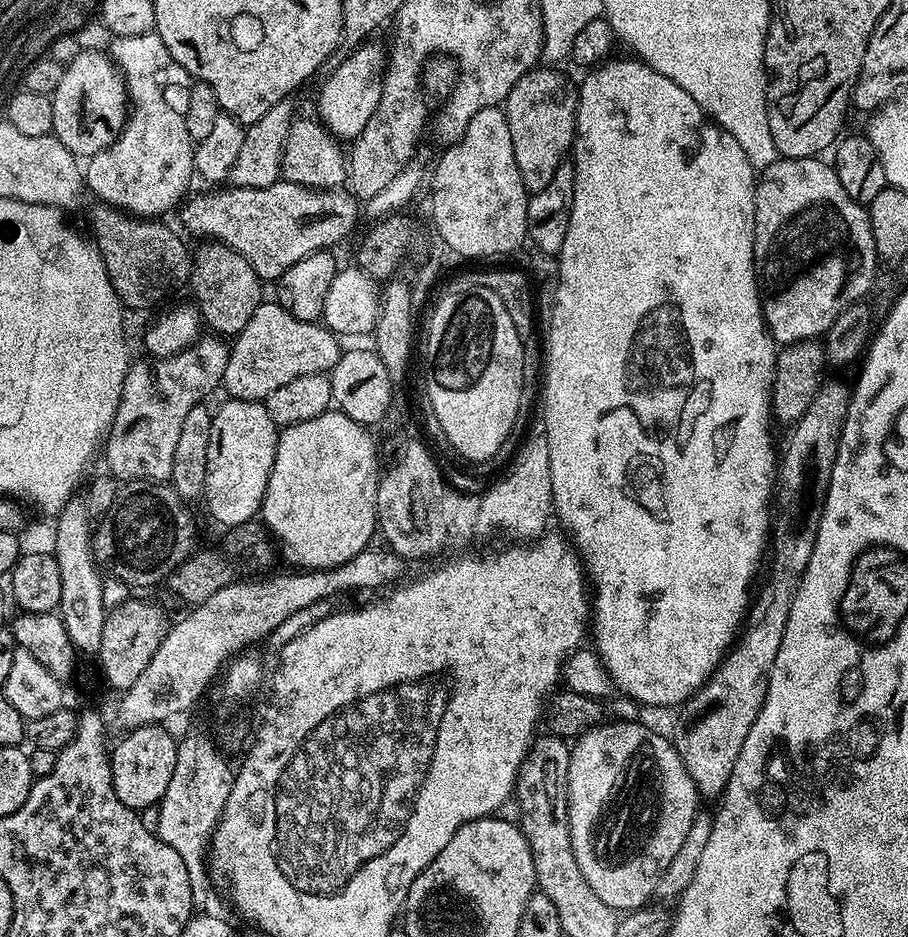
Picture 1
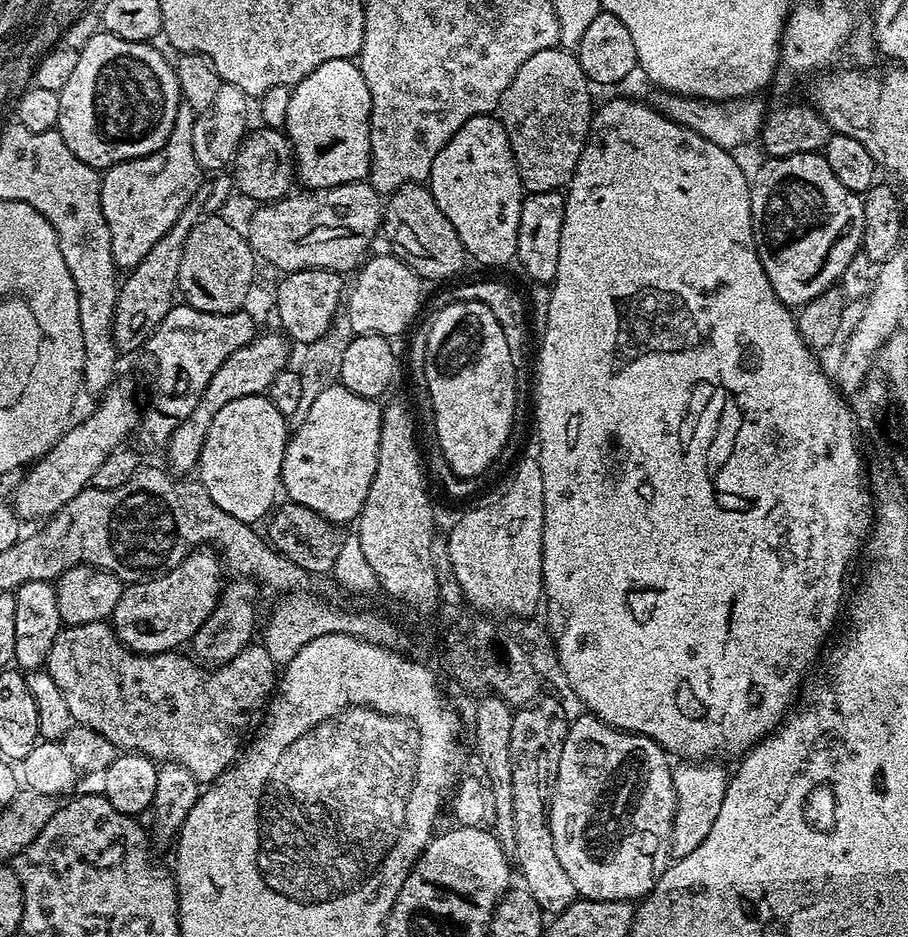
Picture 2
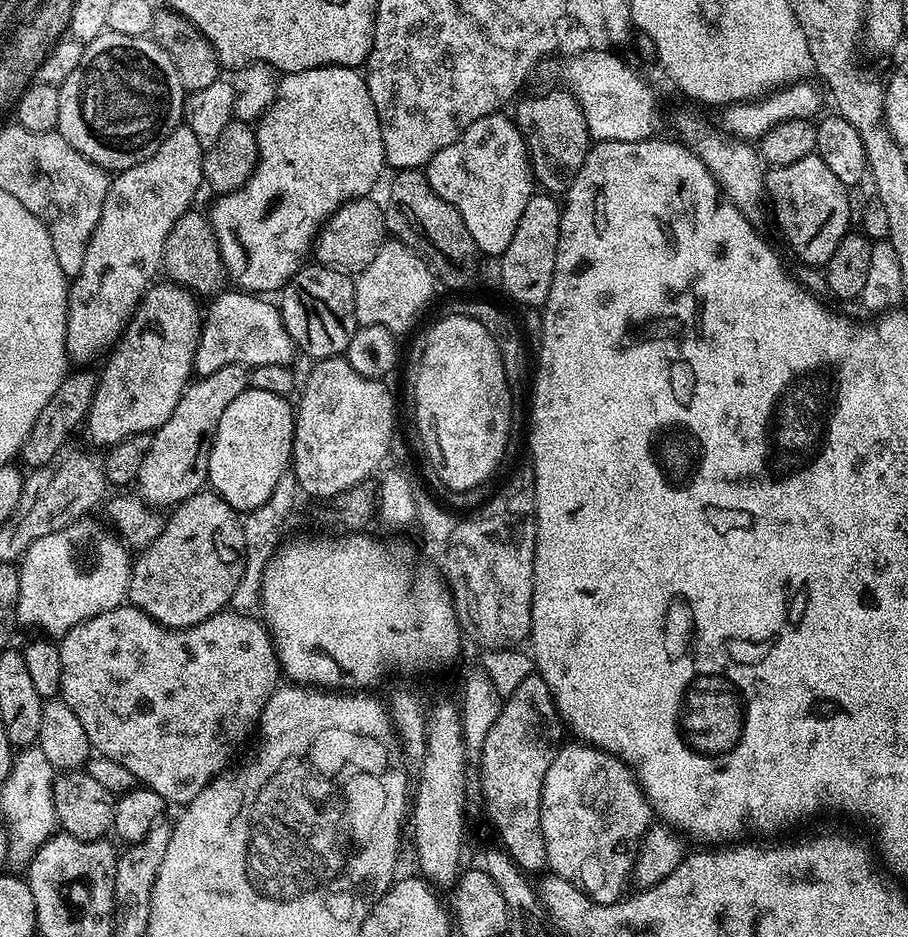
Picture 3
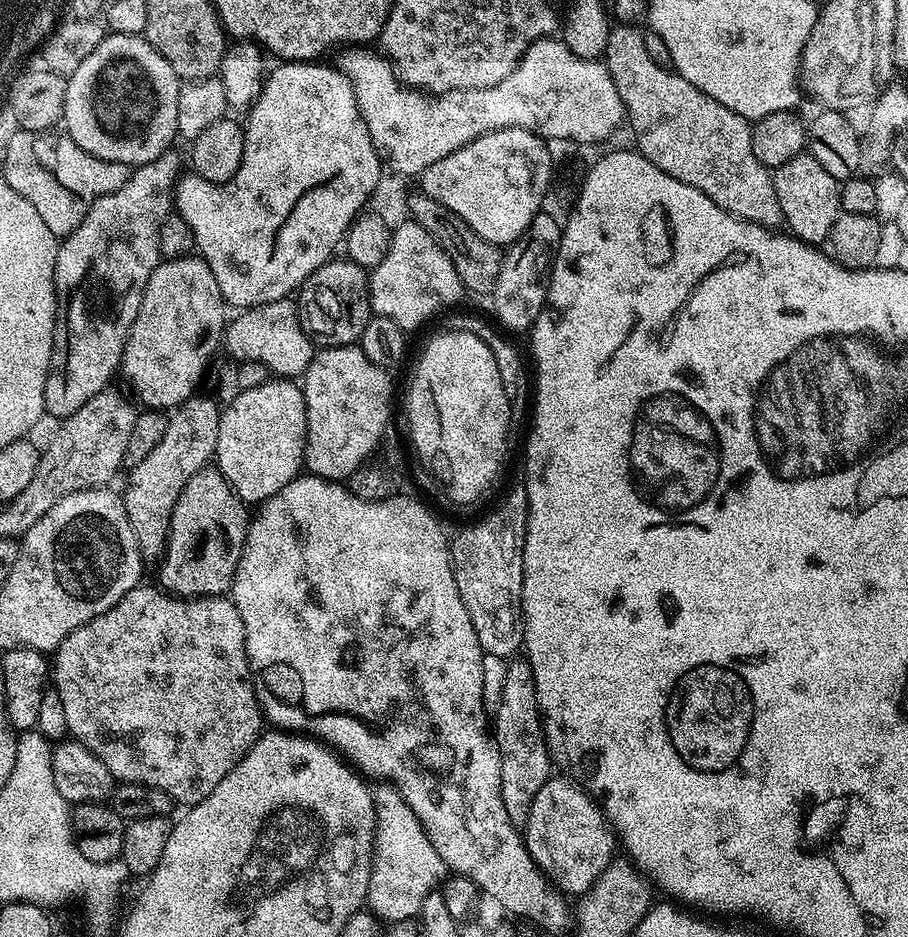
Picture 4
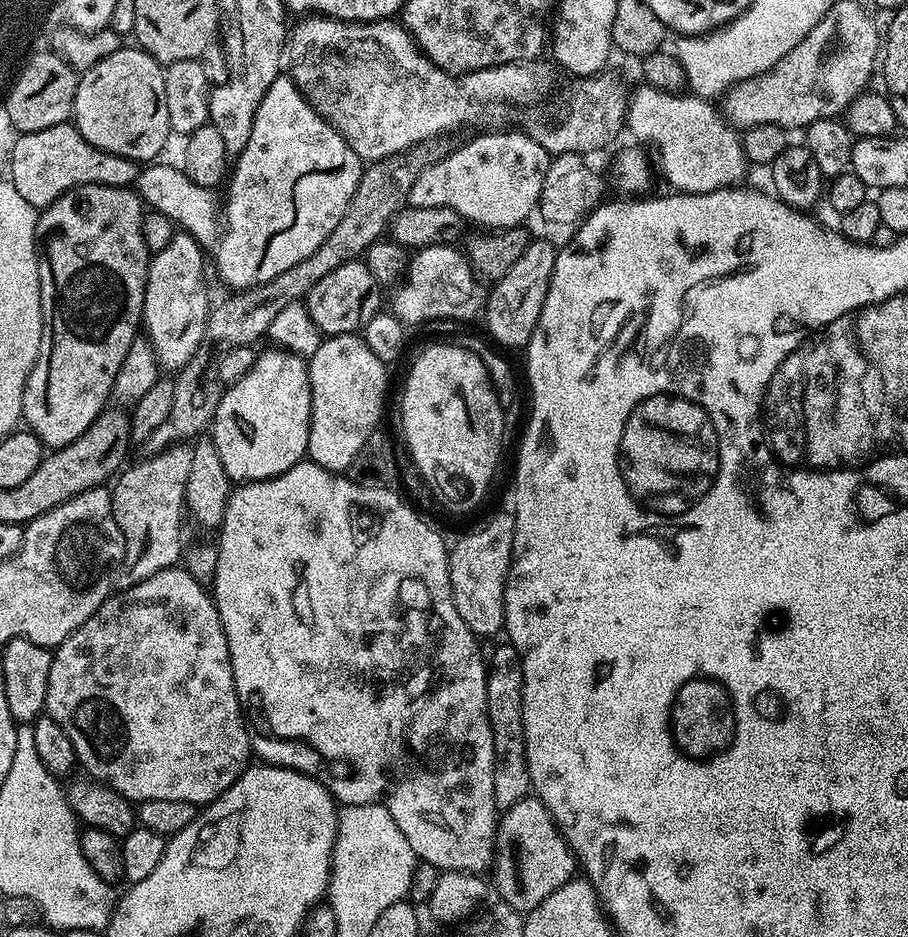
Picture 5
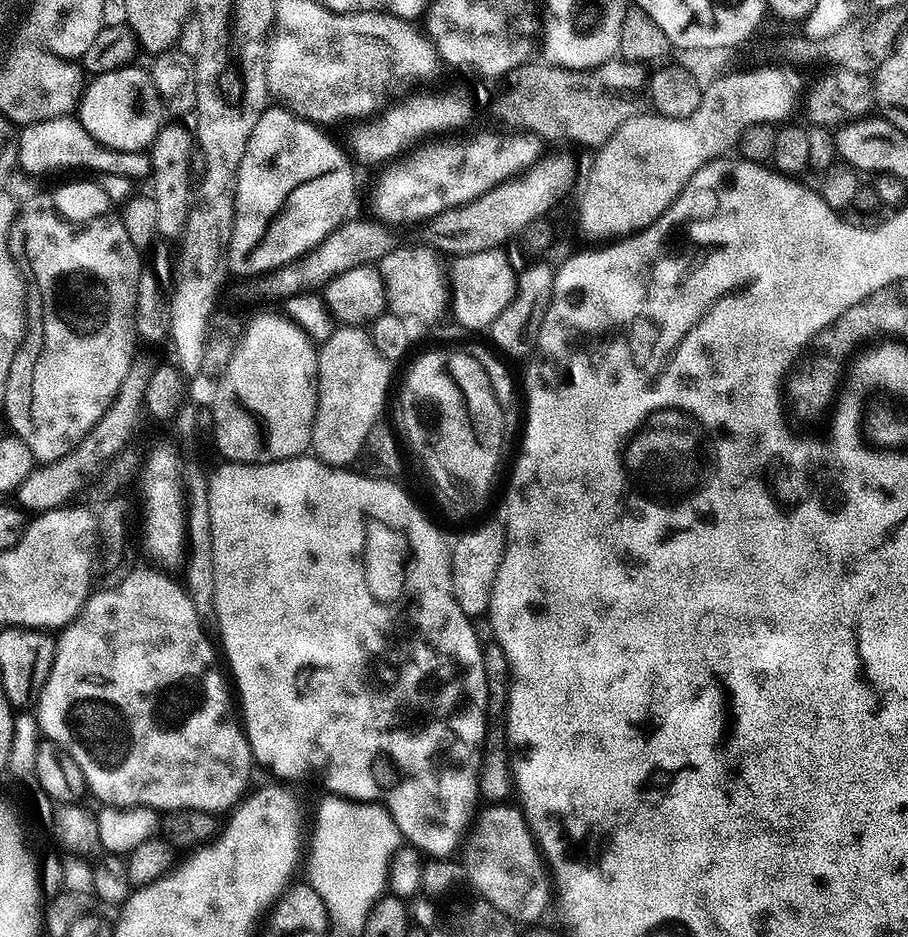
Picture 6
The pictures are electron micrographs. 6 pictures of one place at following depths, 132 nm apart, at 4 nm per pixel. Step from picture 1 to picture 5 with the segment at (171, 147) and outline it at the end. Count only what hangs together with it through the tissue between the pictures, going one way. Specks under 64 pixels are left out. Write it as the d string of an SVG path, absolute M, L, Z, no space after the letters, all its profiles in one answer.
M83 184L78 192L90 207L87 215L72 208L73 197L65 194L43 209L36 221L44 329L38 358L26 378L22 420L27 431L33 432L41 444L52 450L64 449L79 438L109 403L108 396L110 400L126 350L130 350L142 328L150 267L150 253L142 238L146 208L139 195L131 187L115 188L109 184Z

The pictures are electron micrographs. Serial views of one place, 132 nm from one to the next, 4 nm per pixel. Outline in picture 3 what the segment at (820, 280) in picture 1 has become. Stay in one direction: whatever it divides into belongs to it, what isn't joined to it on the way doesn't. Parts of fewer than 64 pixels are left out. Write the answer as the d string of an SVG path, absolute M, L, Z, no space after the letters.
M815 154L806 158L798 158L798 162L790 162L790 166L769 167L764 174L764 190L766 193L767 207L772 207L772 220L776 223L776 228L780 231L782 239L788 243L788 248L804 264L827 265L830 254L838 250L838 242L848 235L850 225L848 219L853 219L854 208L848 205L849 189L822 162L822 158Z

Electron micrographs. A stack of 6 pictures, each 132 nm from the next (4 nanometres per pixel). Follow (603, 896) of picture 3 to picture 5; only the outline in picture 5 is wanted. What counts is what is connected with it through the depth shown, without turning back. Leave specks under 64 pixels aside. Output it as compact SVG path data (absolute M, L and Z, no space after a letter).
M529 794L522 797L513 808L507 809L499 817L496 825L496 839L494 841L494 855L490 865L490 880L494 885L494 892L497 892L499 899L505 904L509 904L514 911L527 914L534 911L538 905L550 898L558 886L562 886L566 881L573 879L577 871L578 861L572 855L571 848L560 835L560 829L552 820L552 815L548 812L548 807L535 795Z

